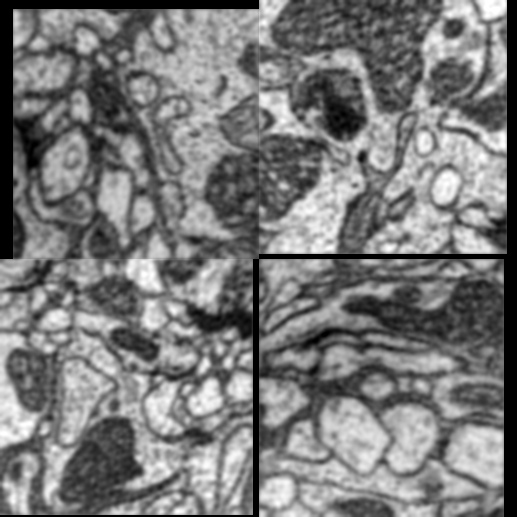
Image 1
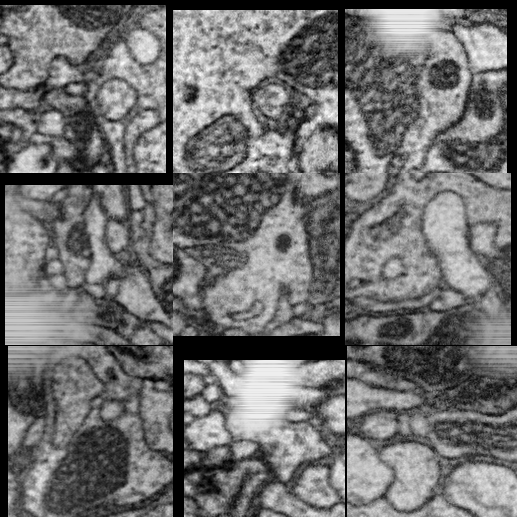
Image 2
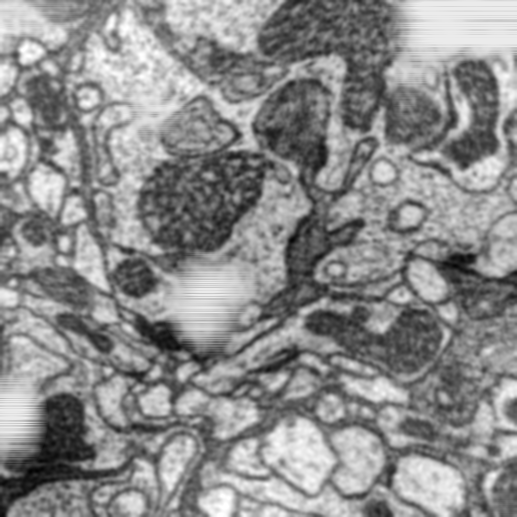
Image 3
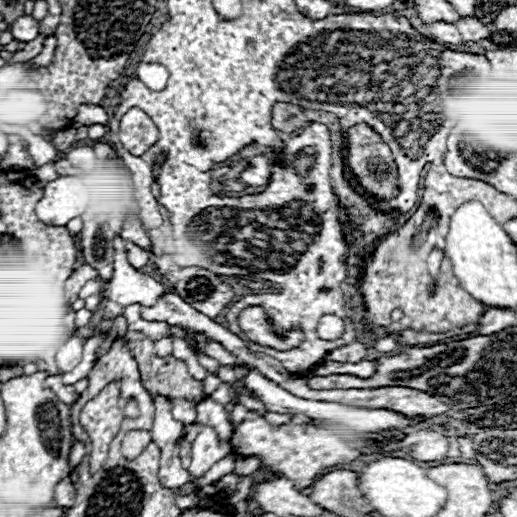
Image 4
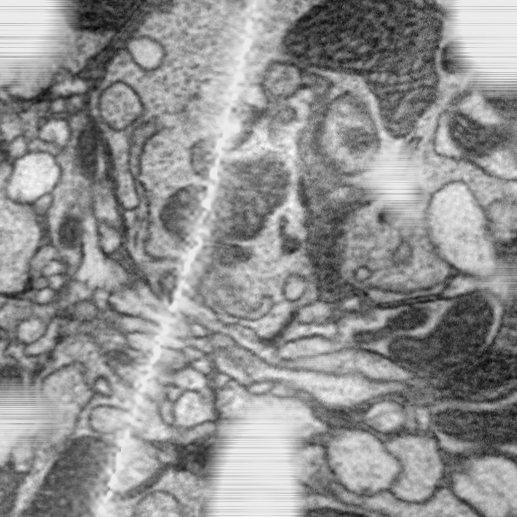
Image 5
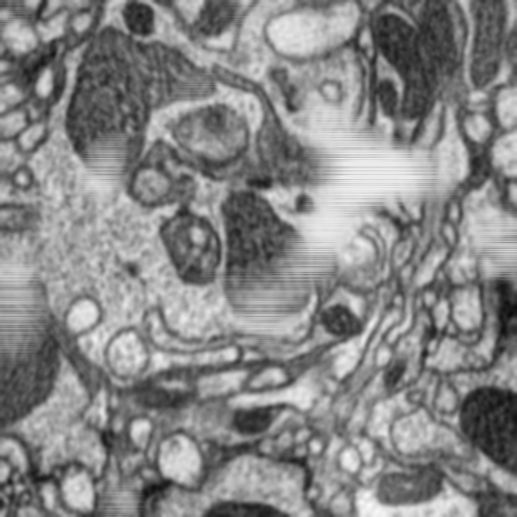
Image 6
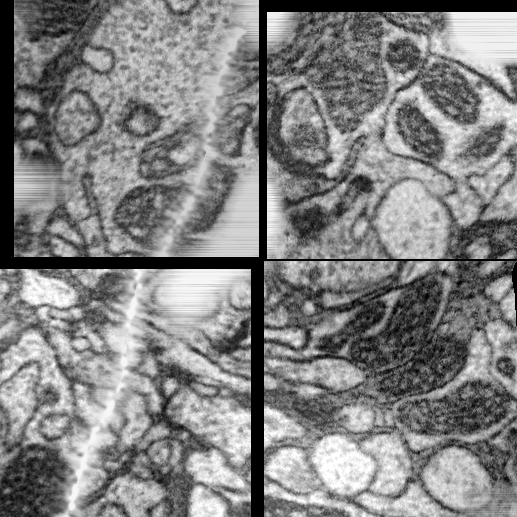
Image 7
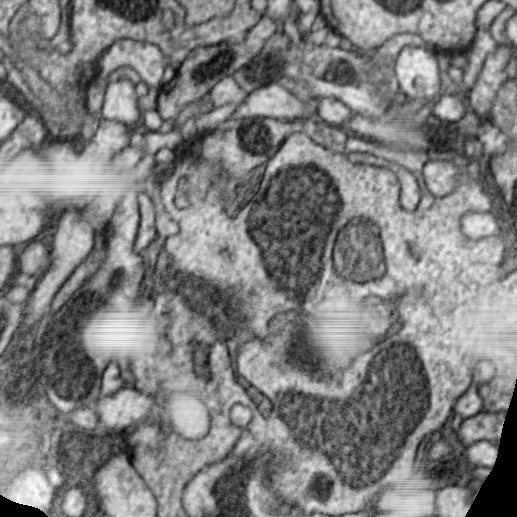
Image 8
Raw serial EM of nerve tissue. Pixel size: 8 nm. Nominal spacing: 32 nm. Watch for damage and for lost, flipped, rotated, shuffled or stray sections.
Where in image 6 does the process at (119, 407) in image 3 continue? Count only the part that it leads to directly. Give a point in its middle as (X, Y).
(450, 355)

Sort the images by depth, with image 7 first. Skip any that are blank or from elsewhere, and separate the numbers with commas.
7, 4, 5, 6, 2, 8, 1, 3

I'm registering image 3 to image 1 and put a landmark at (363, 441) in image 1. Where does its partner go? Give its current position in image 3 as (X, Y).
(312, 463)

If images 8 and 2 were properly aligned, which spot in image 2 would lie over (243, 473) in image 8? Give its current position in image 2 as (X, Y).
(465, 150)

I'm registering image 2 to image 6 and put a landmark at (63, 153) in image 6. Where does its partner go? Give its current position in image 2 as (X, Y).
(299, 16)

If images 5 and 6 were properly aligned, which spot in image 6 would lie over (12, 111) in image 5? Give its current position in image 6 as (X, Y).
(118, 476)

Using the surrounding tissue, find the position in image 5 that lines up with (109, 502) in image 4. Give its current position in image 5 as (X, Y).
(75, 472)

